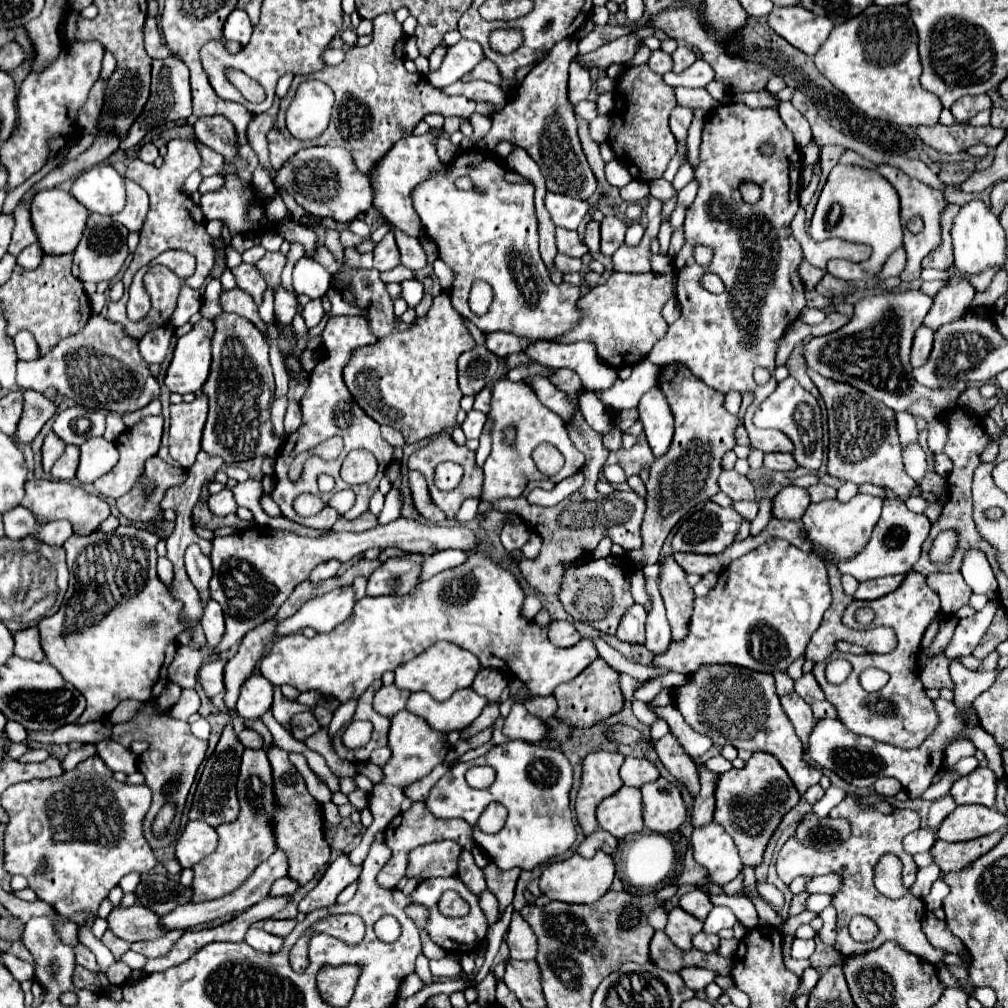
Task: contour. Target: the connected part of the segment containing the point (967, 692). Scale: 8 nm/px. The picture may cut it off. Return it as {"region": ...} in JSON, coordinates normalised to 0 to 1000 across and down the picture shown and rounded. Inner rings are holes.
{"region":[[[951,653],[943,655],[941,669],[943,669],[943,675],[947,677],[947,700],[951,702],[953,710],[955,710],[955,704],[959,700],[963,700],[963,696],[973,687],[977,687],[979,683],[985,681],[991,667],[993,667],[993,663],[989,663],[989,667],[987,665],[983,665],[983,667],[963,667],[951,657]]]}

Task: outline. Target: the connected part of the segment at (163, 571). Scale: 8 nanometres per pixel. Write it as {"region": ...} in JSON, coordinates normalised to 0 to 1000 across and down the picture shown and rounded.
{"region":[[[158,554],[158,560],[156,560],[156,565],[158,565],[158,573],[160,577],[170,583],[170,577],[172,577],[172,562],[166,554]]]}

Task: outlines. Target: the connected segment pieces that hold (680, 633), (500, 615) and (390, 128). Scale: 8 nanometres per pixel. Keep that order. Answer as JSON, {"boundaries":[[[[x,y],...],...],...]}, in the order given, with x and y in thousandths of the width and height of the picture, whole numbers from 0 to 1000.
{"boundaries":[[[[664,554],[656,562],[656,575],[654,575],[654,585],[662,603],[662,615],[666,619],[668,635],[680,635],[682,633],[682,621],[688,609],[688,583],[682,579],[678,563]]],[[[467,548],[461,560],[432,569],[402,591],[388,589],[358,593],[352,599],[350,609],[324,629],[313,629],[311,633],[303,633],[301,629],[289,629],[277,633],[269,641],[267,649],[259,655],[257,665],[273,681],[287,679],[293,681],[297,687],[316,685],[320,690],[332,692],[336,698],[342,698],[344,694],[354,694],[370,679],[370,675],[378,673],[382,667],[390,667],[396,659],[406,657],[428,639],[443,635],[469,647],[479,663],[495,663],[501,669],[513,671],[529,690],[547,690],[555,679],[564,677],[574,667],[578,667],[578,663],[582,663],[582,659],[592,653],[592,645],[584,635],[578,635],[578,639],[570,639],[566,643],[549,641],[543,633],[545,621],[535,621],[531,615],[523,615],[517,609],[519,595],[521,587],[515,581],[515,575],[505,565],[495,562],[481,548]]],[[[380,12],[370,18],[370,42],[360,48],[344,50],[342,60],[336,65],[324,65],[320,71],[314,71],[307,77],[322,81],[332,91],[332,111],[328,117],[328,127],[316,139],[297,141],[285,131],[281,119],[281,99],[279,109],[273,121],[273,127],[267,131],[267,153],[271,169],[277,169],[287,157],[291,157],[299,147],[307,145],[338,145],[344,147],[352,159],[352,165],[368,173],[372,163],[388,149],[388,145],[406,135],[410,127],[428,111],[439,115],[465,117],[467,113],[477,113],[487,117],[493,107],[485,101],[469,101],[461,95],[439,95],[430,87],[422,75],[406,73],[400,65],[400,46],[404,36],[400,34],[398,24],[392,20],[392,12]]]]}

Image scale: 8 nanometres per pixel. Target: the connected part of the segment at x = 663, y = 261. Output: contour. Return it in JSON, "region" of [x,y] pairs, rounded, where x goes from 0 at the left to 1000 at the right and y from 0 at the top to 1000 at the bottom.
{"region":[[[646,254],[648,270],[650,272],[666,272],[668,270],[668,258],[664,254]]]}

